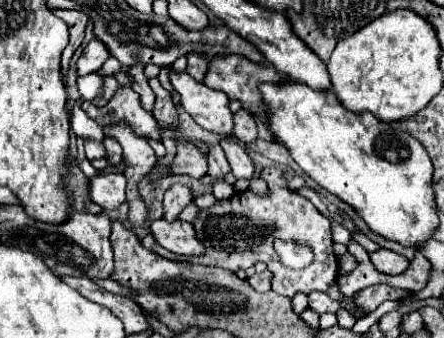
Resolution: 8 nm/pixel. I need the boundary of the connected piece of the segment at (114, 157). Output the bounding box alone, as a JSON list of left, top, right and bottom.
[103,137,122,166]

